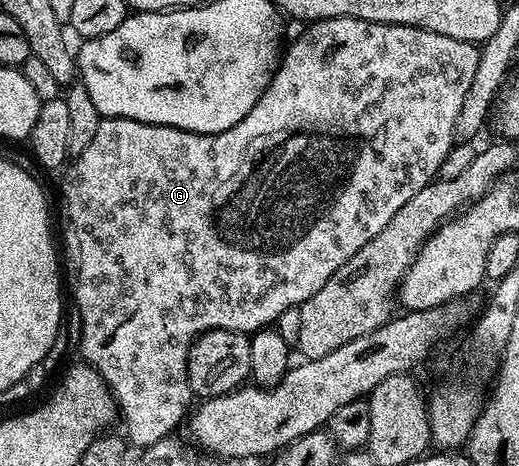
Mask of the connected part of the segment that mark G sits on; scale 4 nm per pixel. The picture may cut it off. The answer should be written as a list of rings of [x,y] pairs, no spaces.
[[[347,16],[344,18],[315,20],[307,28],[310,29],[299,40],[294,40],[291,44],[289,41],[288,47],[281,57],[278,69],[274,71],[272,82],[264,90],[260,102],[256,102],[256,106],[252,106],[252,110],[248,110],[248,114],[244,118],[240,118],[240,122],[236,122],[236,126],[216,134],[196,134],[195,132],[180,130],[172,126],[145,124],[135,120],[104,118],[100,122],[100,130],[96,130],[96,135],[92,137],[92,142],[88,142],[88,146],[84,146],[82,153],[73,157],[65,169],[65,172],[67,172],[66,177],[62,180],[62,196],[66,199],[66,216],[70,219],[71,226],[74,227],[75,238],[78,239],[78,281],[74,284],[74,304],[78,307],[79,318],[82,319],[81,359],[85,363],[91,364],[106,379],[106,385],[110,387],[110,391],[114,393],[114,399],[118,402],[121,419],[123,421],[126,419],[125,439],[133,447],[135,444],[138,450],[148,449],[156,442],[167,439],[173,433],[170,431],[182,419],[182,423],[187,419],[188,413],[192,408],[190,399],[195,399],[196,396],[195,392],[190,389],[188,354],[190,353],[191,346],[193,346],[199,336],[203,336],[208,330],[236,330],[237,332],[253,334],[258,329],[277,322],[280,314],[284,314],[284,310],[298,308],[305,300],[312,298],[312,294],[316,294],[316,290],[320,290],[320,286],[324,286],[324,282],[328,282],[328,278],[332,278],[332,274],[336,274],[336,270],[340,270],[340,266],[344,266],[344,262],[348,262],[348,258],[352,258],[352,254],[356,254],[356,250],[360,250],[360,246],[364,246],[367,242],[372,242],[372,238],[376,238],[376,234],[380,234],[380,230],[384,230],[384,226],[388,226],[388,222],[392,222],[396,210],[400,210],[400,206],[404,206],[404,202],[412,199],[419,190],[424,190],[424,186],[428,186],[431,180],[438,176],[438,171],[444,162],[444,158],[448,158],[450,149],[455,145],[454,131],[456,130],[456,122],[460,118],[460,110],[464,107],[464,98],[468,98],[468,90],[472,90],[472,80],[476,78],[476,70],[478,69],[480,52],[475,45],[468,43],[466,40],[448,38],[444,34],[436,34],[432,30],[424,30],[416,26],[368,22],[367,20],[348,18]]]

